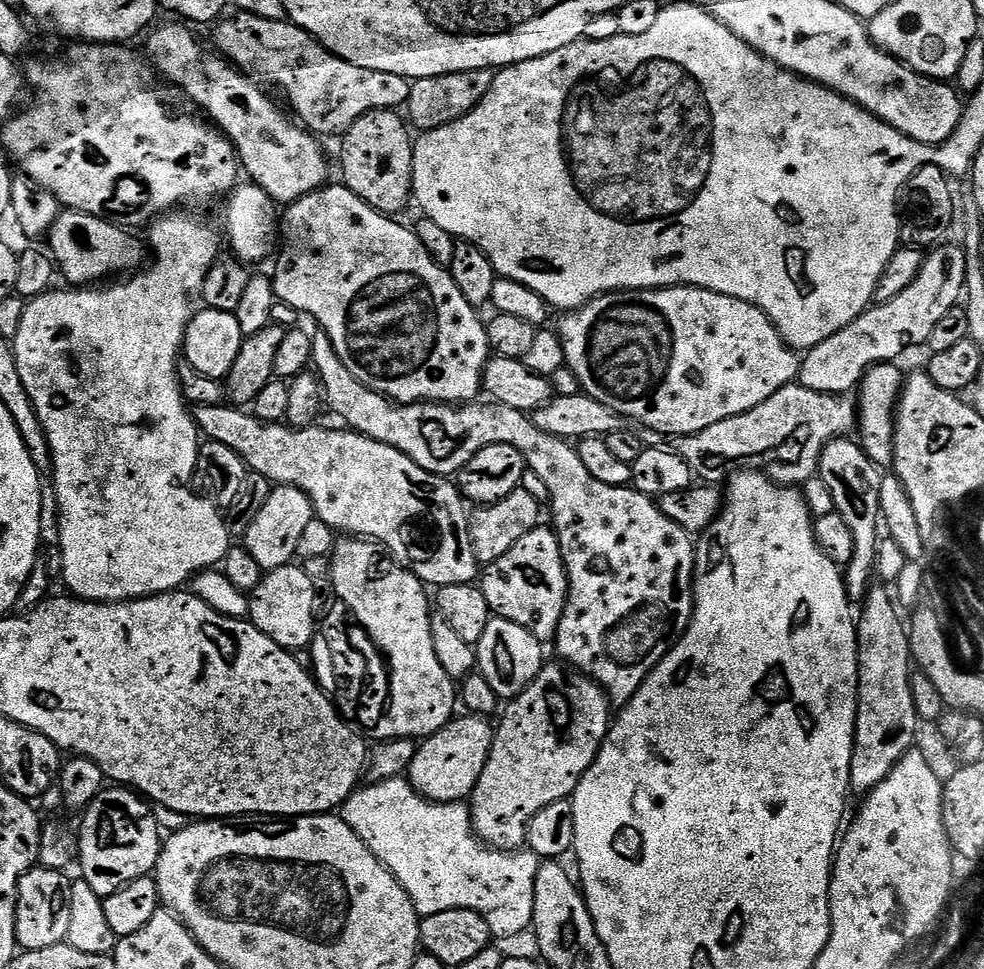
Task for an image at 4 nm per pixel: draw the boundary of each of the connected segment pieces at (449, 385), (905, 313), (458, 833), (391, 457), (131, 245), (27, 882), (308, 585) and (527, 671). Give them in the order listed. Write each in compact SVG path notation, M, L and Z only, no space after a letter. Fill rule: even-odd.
M325 186L312 192L309 196L303 196L301 200L295 200L293 204L287 205L283 209L282 219L278 224L278 255L276 260L276 273L271 273L272 288L276 292L277 301L288 308L297 308L300 312L305 312L308 316L313 316L320 323L319 327L334 342L334 350L338 350L338 358L354 374L358 382L362 382L366 387L382 393L389 400L400 406L427 402L430 404L451 404L453 406L463 406L477 399L476 395L481 395L484 383L484 367L490 359L490 349L488 347L488 330L485 321L480 321L477 309L458 290L454 282L451 271L447 267L438 265L434 258L422 246L422 242L416 237L415 231L404 224L399 224L399 219L391 216L384 216L380 212L375 212L358 194L354 194L343 186Z
M959 243L936 246L925 255L924 265L918 270L918 278L898 294L898 298L890 298L890 302L876 304L868 307L858 319L850 322L838 334L826 338L826 342L818 342L818 346L807 349L800 362L800 375L798 382L806 390L814 390L818 394L842 396L852 394L859 389L861 380L870 369L879 364L899 361L899 356L907 348L916 348L927 345L930 333L934 326L950 309L957 307L965 295L966 278L966 253Z
M401 778L357 787L342 806L342 819L350 830L358 834L358 838L362 838L362 842L366 842L374 858L378 858L378 862L385 864L394 878L398 878L422 918L442 914L442 910L474 910L474 914L486 918L486 926L490 926L493 937L500 942L527 933L532 928L534 882L538 878L541 857L531 850L503 852L485 844L472 831L472 814L467 803L443 804L425 799L414 791L407 779Z
M228 404L214 406L194 406L193 420L196 427L200 429L201 435L211 443L230 447L236 454L244 460L249 471L262 474L268 482L279 485L290 485L293 488L301 489L311 498L315 517L320 519L337 533L353 536L361 539L370 539L375 543L382 545L391 555L392 559L402 567L411 570L416 577L432 588L444 587L446 585L466 585L475 583L480 576L482 566L477 562L477 555L474 554L473 542L469 534L469 522L471 520L469 509L466 510L467 503L460 492L459 487L447 477L434 475L432 472L422 470L417 463L413 462L404 452L395 450L392 446L386 446L385 443L371 439L351 430L341 428L342 430L326 430L321 426L310 428L292 429L287 425L278 422L268 422L258 419L253 413L244 413L243 409Z
M64 210L46 235L46 248L59 275L61 272L69 280L69 285L96 286L112 278L107 276L112 276L115 272L131 273L141 267L139 264L144 256L144 248L146 252L145 241L143 244L138 237L131 236L128 232L131 231L117 226L111 219Z
M33 866L20 879L16 899L16 943L24 952L65 943L70 930L72 880L63 871Z
M295 563L282 566L273 572L265 572L256 589L250 594L250 622L266 638L289 650L307 649L316 638L318 615L316 616L317 581L307 576L303 567Z
M494 616L476 645L477 667L493 687L497 699L509 701L521 695L537 679L546 662L543 643L516 622Z

